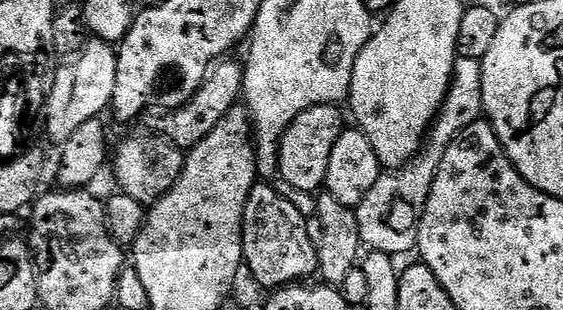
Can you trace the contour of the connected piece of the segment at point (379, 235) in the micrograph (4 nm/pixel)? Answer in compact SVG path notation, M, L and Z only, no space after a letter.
M459 57L454 63L454 76L445 103L431 127L421 154L405 166L381 173L379 180L356 208L360 238L367 247L391 256L399 256L398 254L408 251L411 253L417 247L418 221L426 208L427 198L431 194L431 186L435 182L435 174L443 158L443 152L456 135L469 124L479 121L483 114L481 60Z

